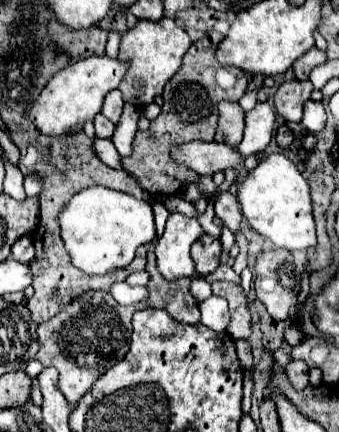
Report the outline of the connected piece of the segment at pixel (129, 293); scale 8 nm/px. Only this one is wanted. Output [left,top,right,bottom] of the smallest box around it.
[110,283,146,305]

